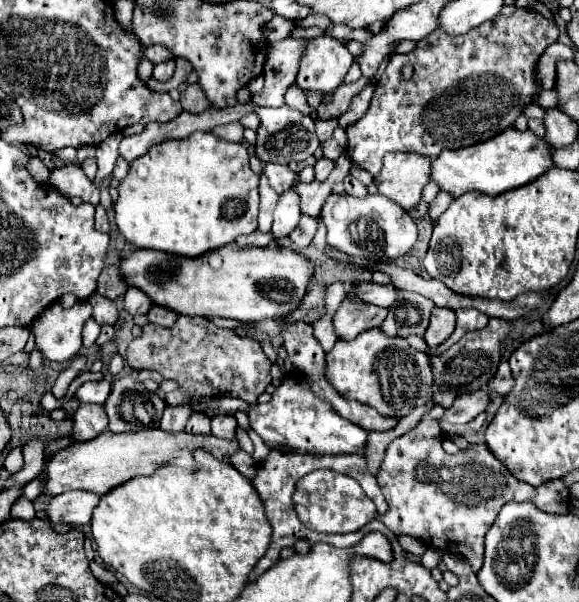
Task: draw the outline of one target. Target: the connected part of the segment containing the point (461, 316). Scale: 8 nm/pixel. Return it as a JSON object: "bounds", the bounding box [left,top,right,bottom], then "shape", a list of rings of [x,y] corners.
{"bounds":[437,309,487,353],"shape":[[[457,309],[457,327],[453,331],[453,335],[437,349],[437,353],[443,353],[445,349],[449,349],[453,343],[457,343],[465,333],[469,331],[475,331],[475,329],[481,329],[487,325],[487,315],[479,313],[477,309]]]}

